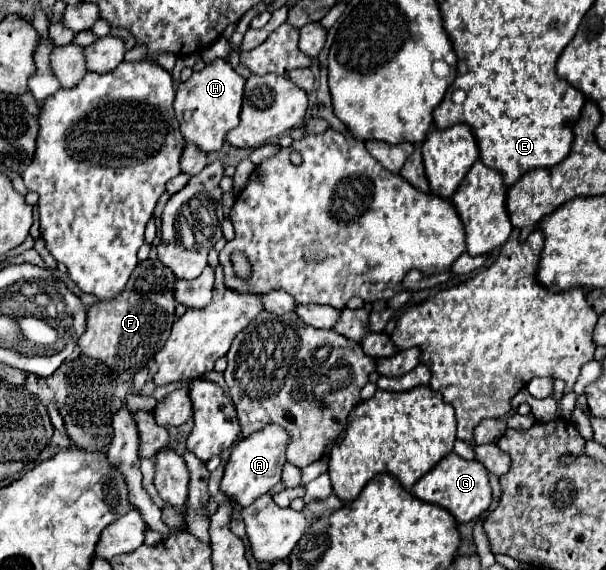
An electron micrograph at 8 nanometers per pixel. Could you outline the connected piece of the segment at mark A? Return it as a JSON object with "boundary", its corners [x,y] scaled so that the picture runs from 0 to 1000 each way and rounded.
{"boundary":[[[442,746],[442,749],[429,753],[429,760],[419,760],[416,767],[399,770],[383,788],[380,805],[370,819],[363,861],[396,889],[409,889],[429,868],[439,868],[446,861],[446,854],[452,854],[462,844],[465,816],[472,812],[472,802],[469,802],[472,777],[475,777],[475,760],[469,760],[469,753],[462,753],[462,746]]]}

